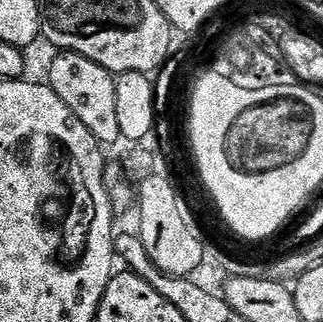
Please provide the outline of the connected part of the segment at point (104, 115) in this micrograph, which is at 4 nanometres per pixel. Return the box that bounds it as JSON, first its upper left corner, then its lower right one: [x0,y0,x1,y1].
[48,51,122,145]

